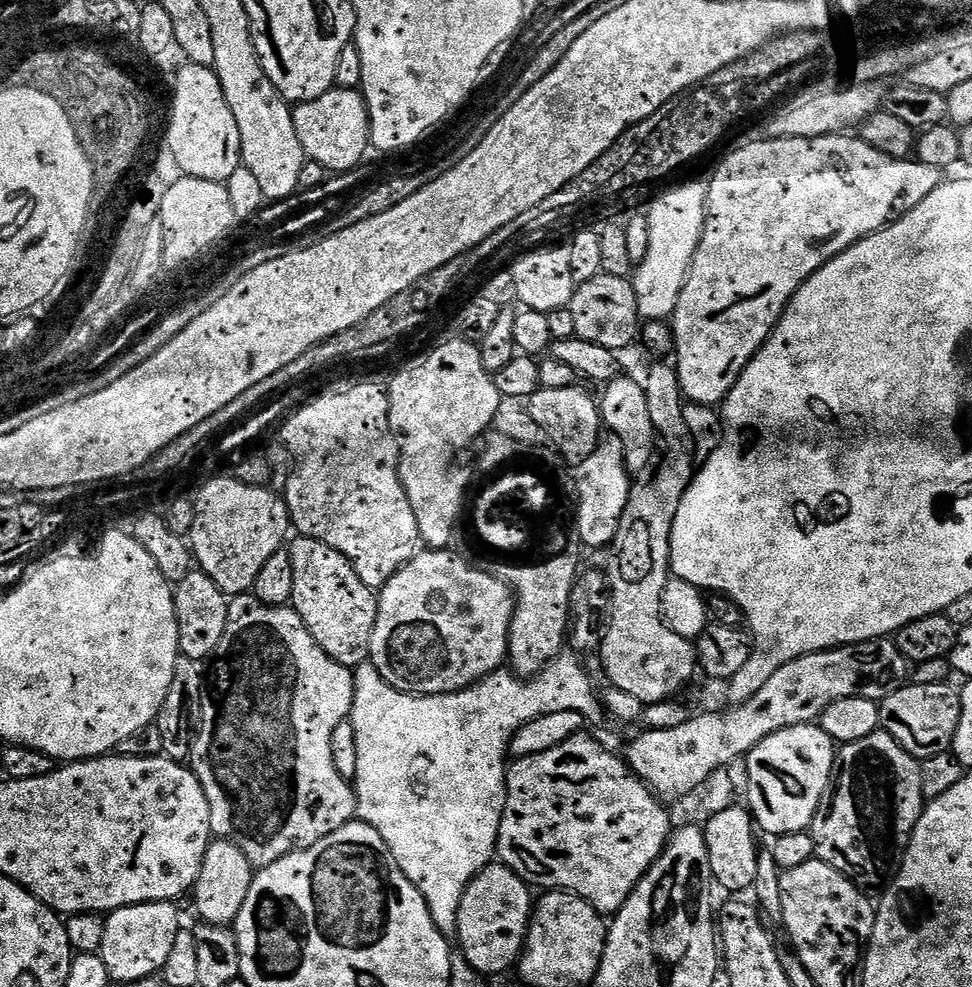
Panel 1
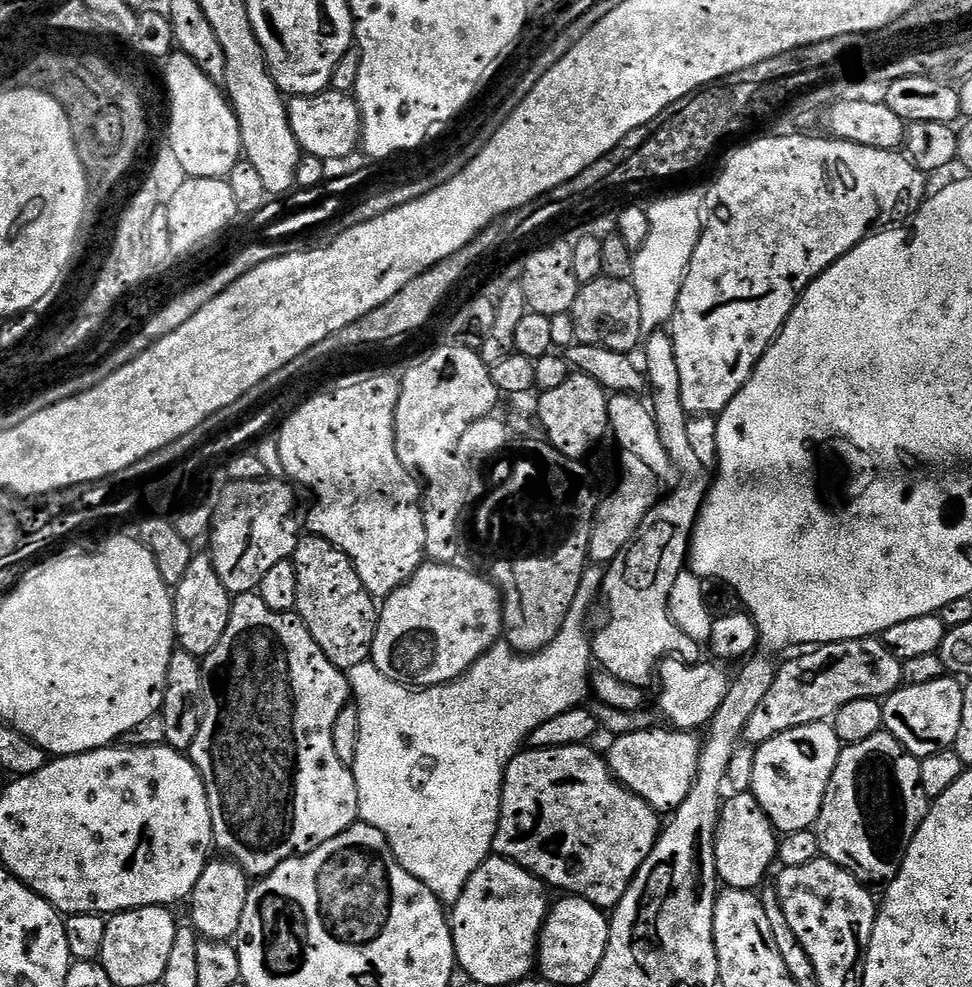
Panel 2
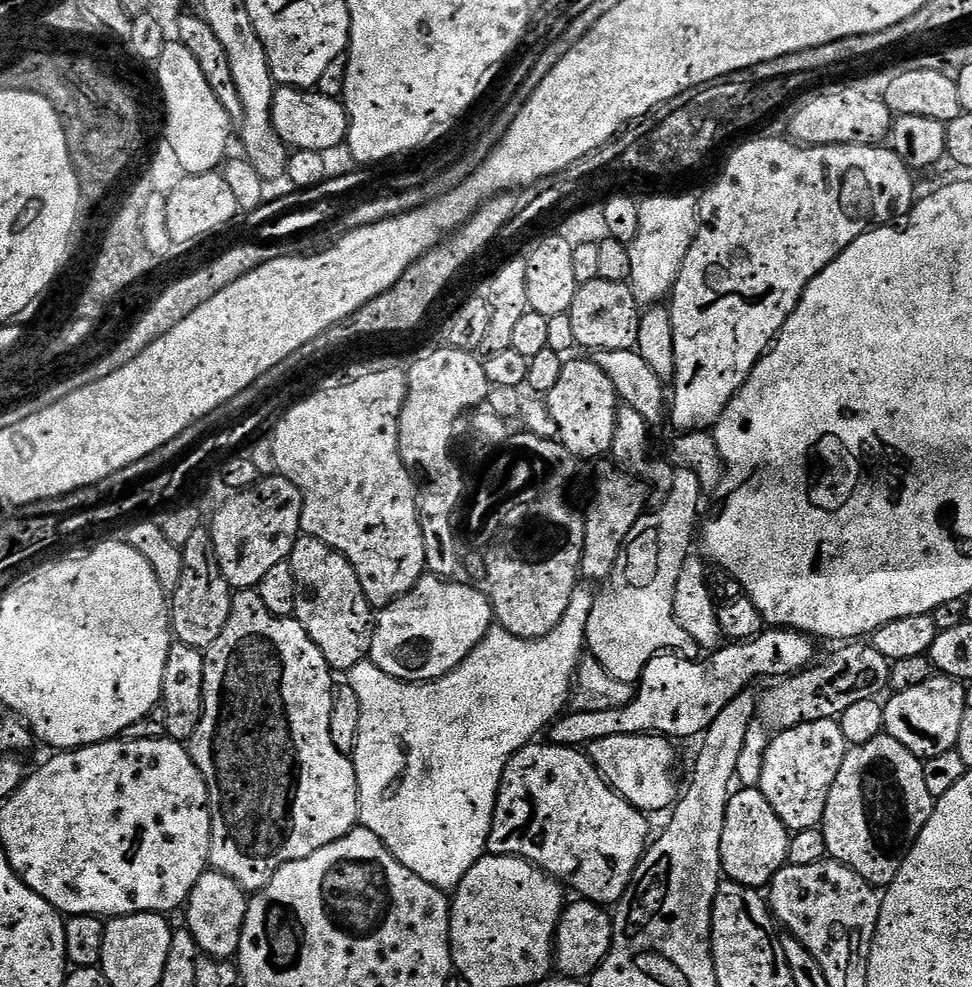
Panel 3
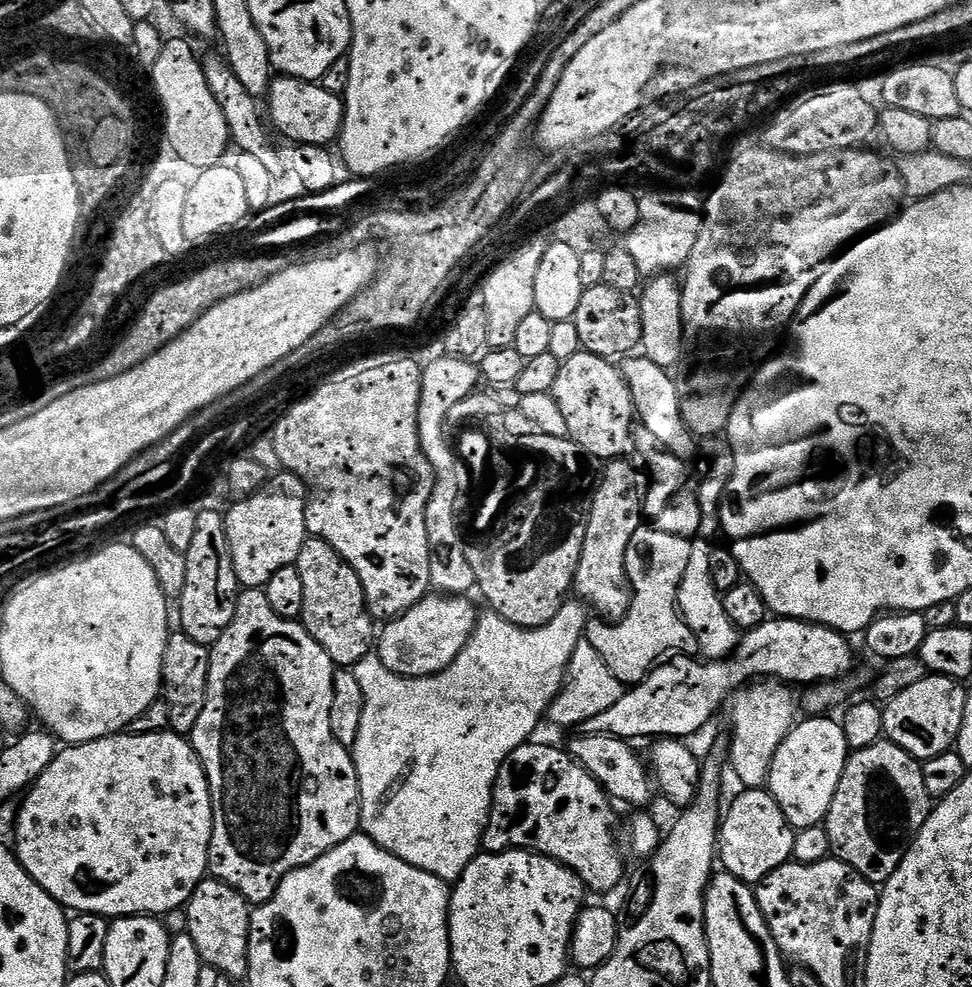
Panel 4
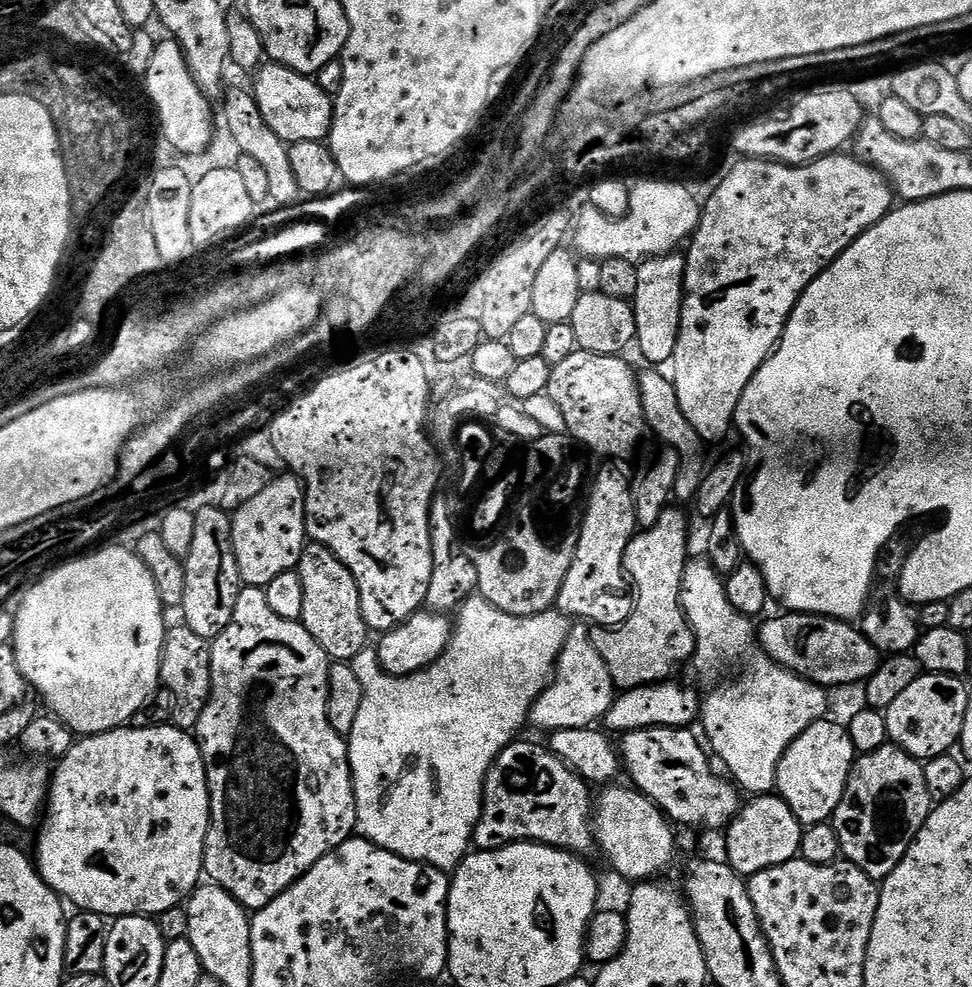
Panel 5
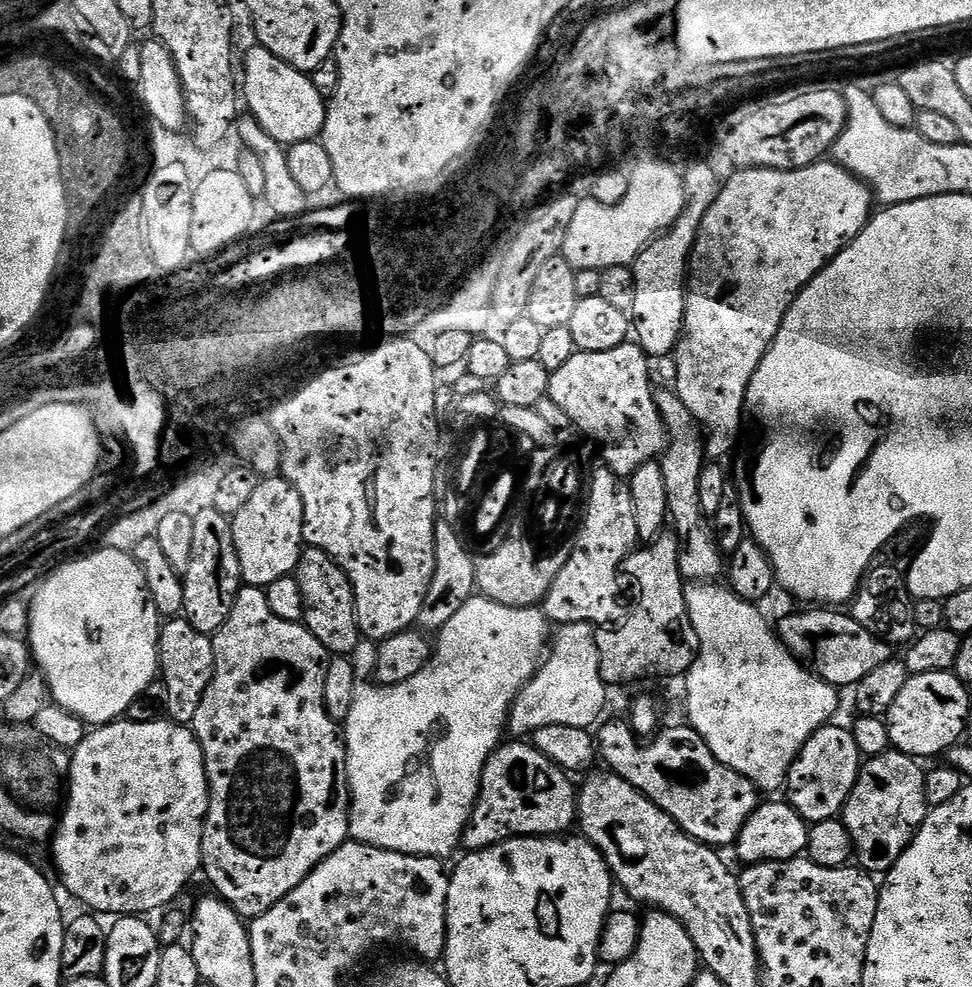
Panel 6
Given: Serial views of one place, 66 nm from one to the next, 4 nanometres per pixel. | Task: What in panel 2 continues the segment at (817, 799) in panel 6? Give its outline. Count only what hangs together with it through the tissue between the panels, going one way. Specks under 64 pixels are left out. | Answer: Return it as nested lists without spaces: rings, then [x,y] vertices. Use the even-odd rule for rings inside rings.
[[[821,722],[786,730],[755,749],[750,791],[758,798],[762,810],[766,810],[777,833],[797,832],[815,825],[841,747],[831,723]]]

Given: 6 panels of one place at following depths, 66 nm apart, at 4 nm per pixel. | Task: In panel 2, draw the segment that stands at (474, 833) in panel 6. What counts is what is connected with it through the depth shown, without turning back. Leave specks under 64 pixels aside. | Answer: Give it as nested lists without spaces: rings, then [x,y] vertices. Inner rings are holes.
[[[592,746],[529,747],[516,753],[504,775],[494,852],[543,880],[549,889],[561,888],[561,893],[581,896],[601,910],[612,910],[626,894],[650,850],[654,850],[661,831],[658,813],[617,780],[608,769],[607,759]]]

